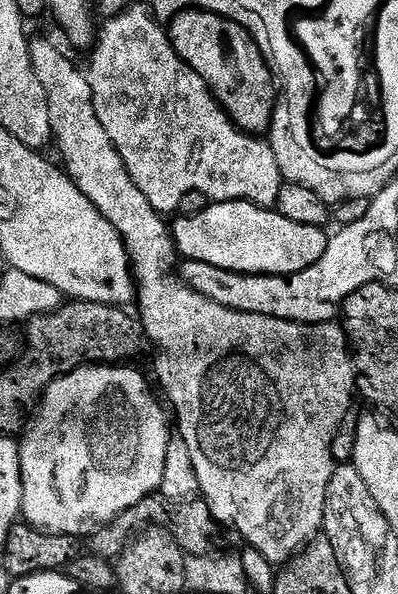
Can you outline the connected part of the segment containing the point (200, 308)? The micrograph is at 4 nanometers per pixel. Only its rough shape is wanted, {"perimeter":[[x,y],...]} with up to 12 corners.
{"perimeter":[[30,40],[70,181],[121,234],[198,491],[275,566],[323,531],[337,323],[170,271],[92,86]]}

